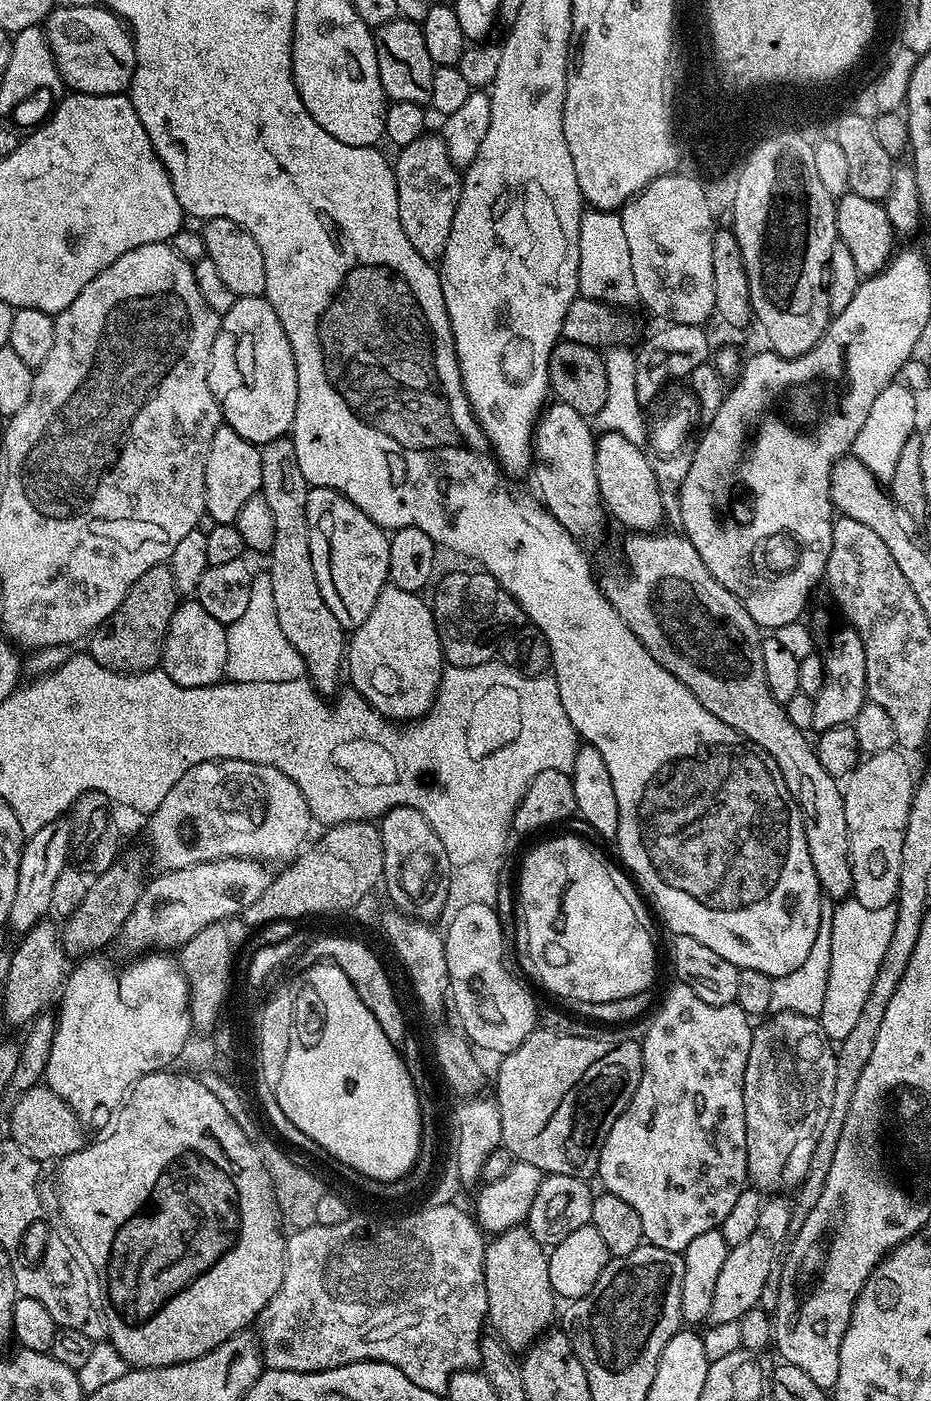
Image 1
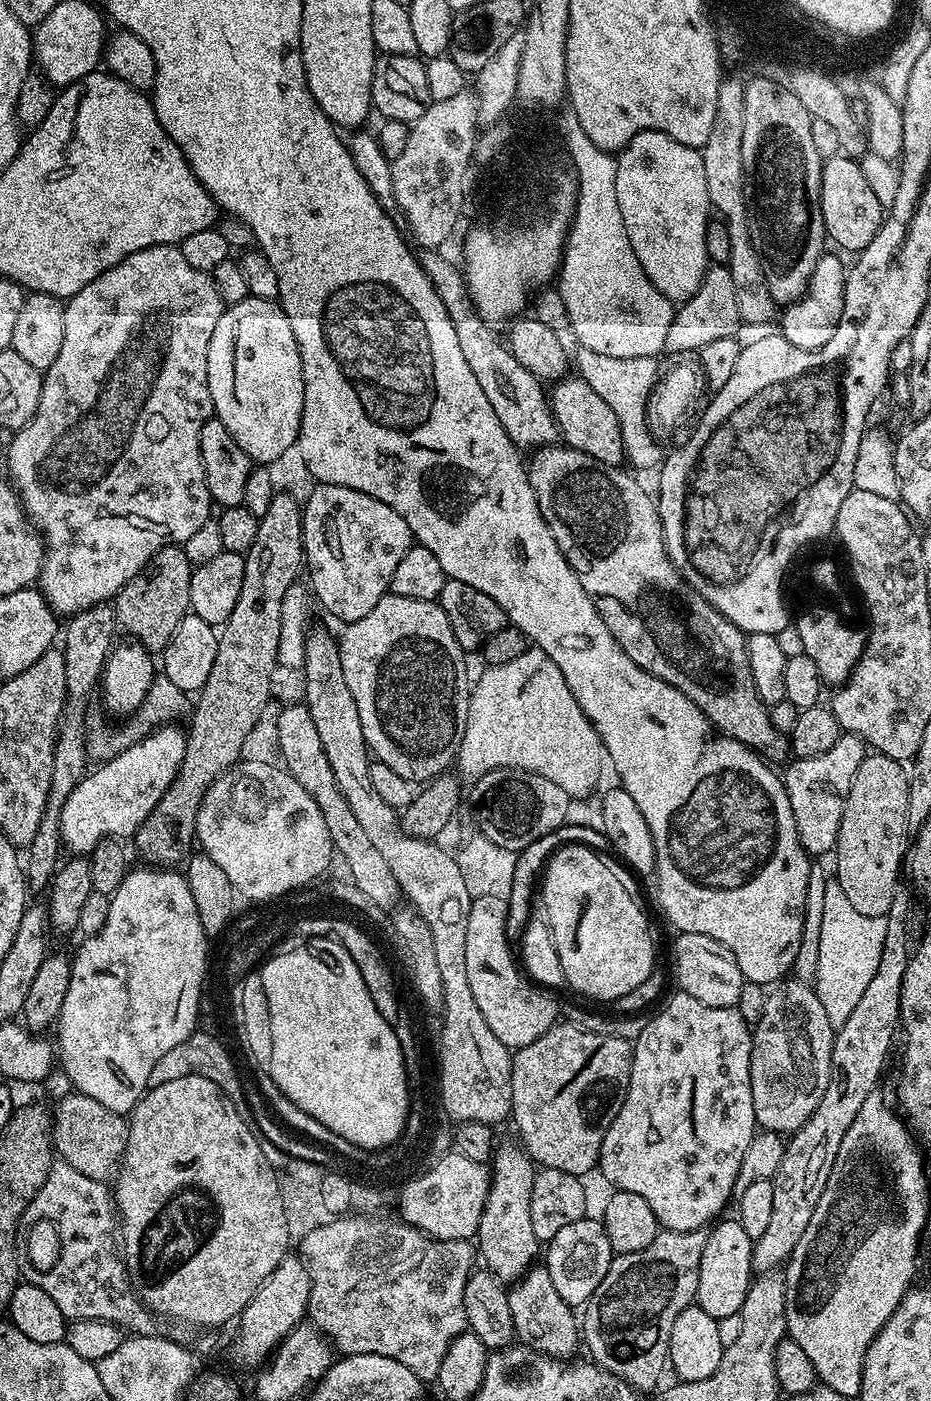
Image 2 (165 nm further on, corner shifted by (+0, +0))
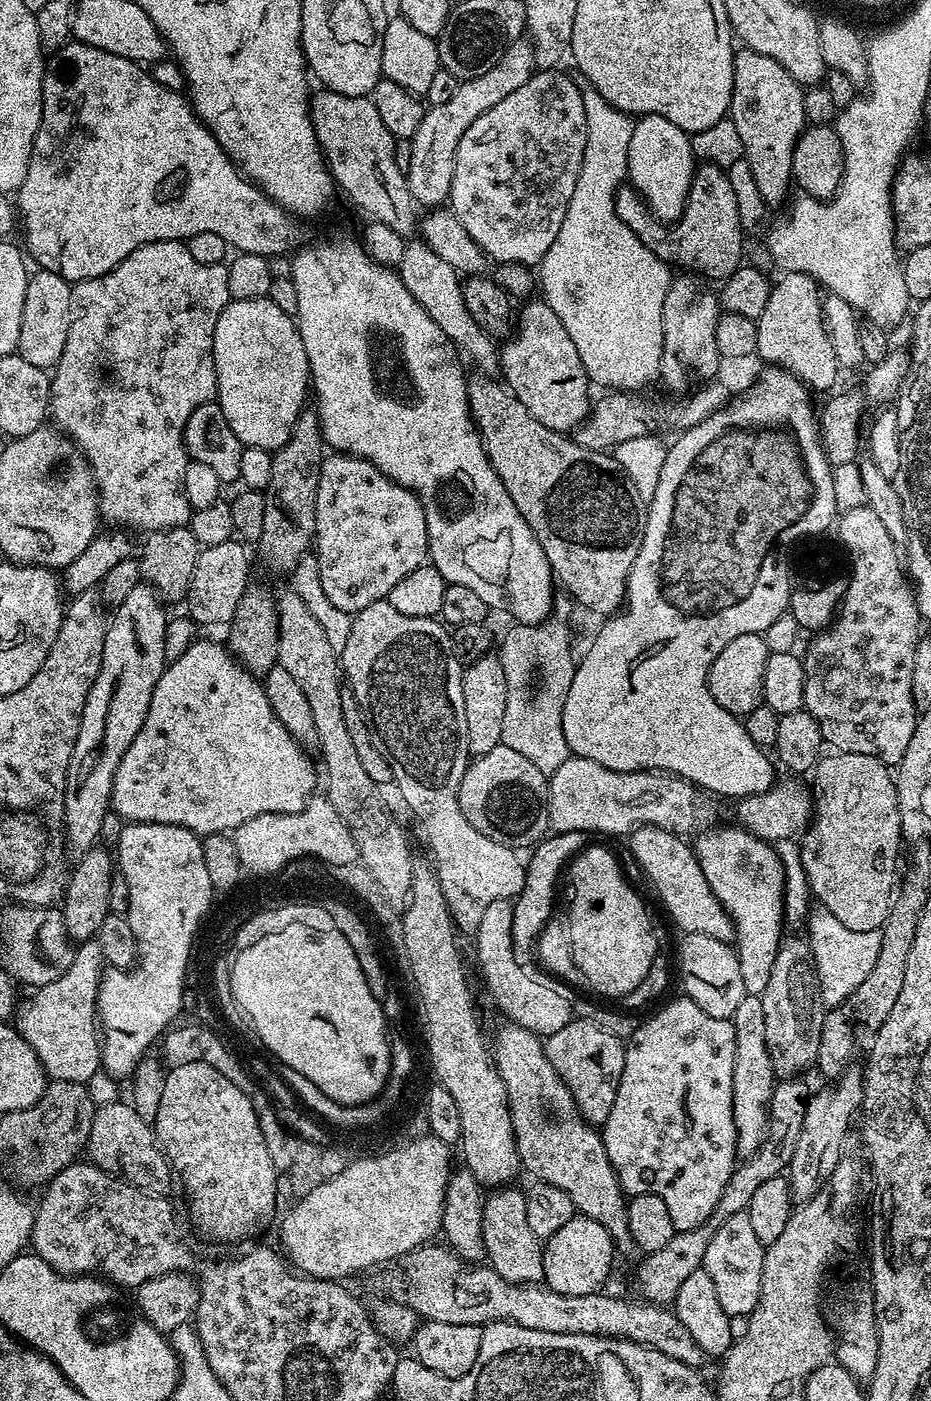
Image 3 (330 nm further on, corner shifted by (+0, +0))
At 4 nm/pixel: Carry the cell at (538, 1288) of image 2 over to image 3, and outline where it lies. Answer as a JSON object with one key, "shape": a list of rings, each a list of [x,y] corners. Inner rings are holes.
{"shape":[[[501,1186],[483,1197],[482,1236],[486,1260],[506,1282],[539,1284],[544,1278],[544,1245],[526,1222],[526,1195],[516,1186]]]}

